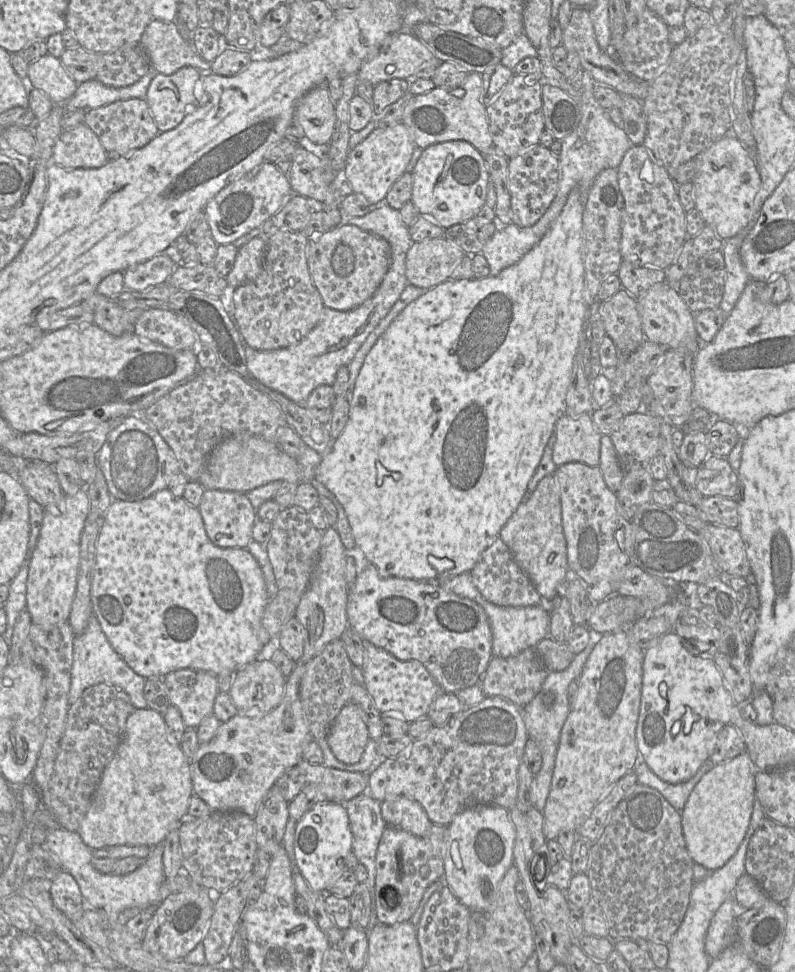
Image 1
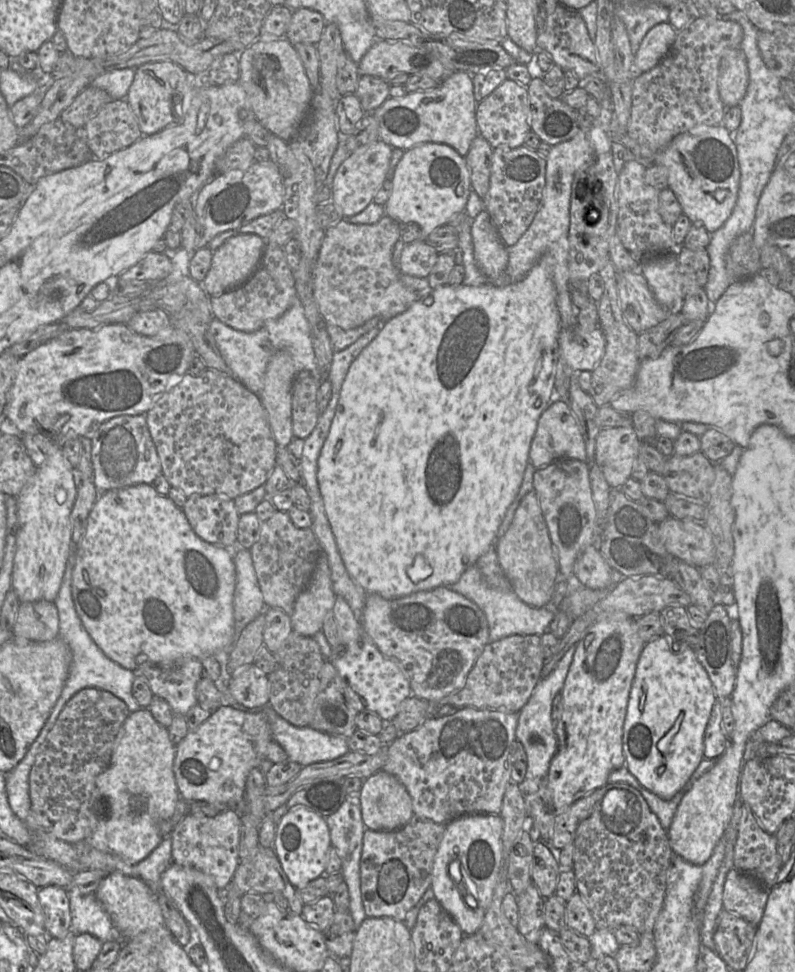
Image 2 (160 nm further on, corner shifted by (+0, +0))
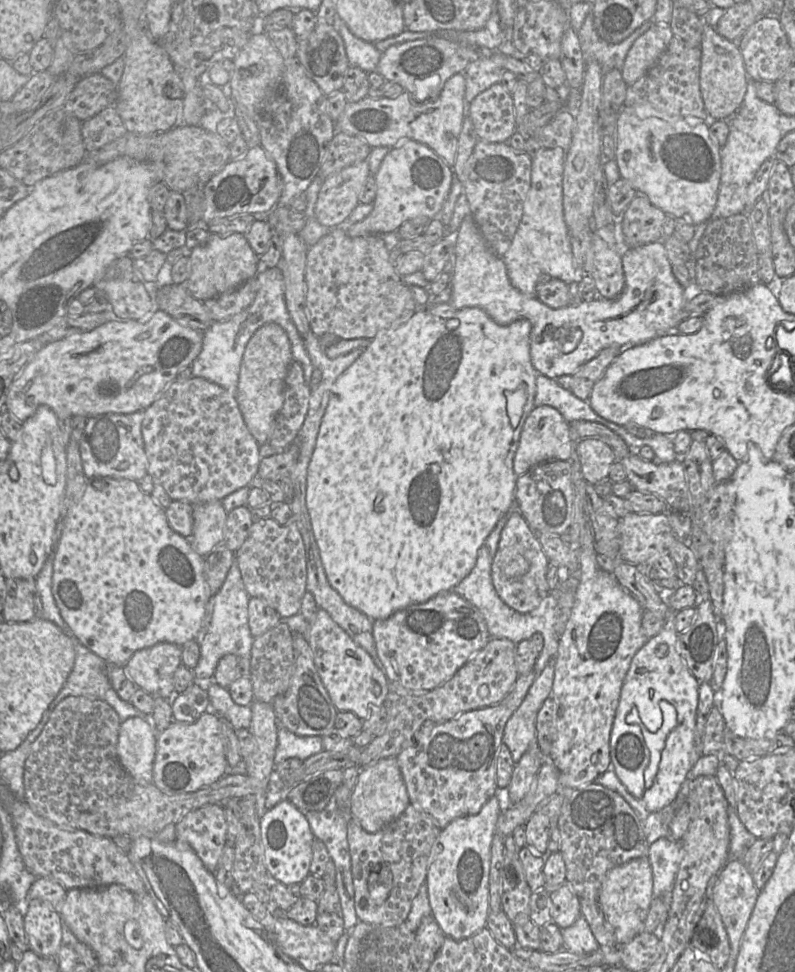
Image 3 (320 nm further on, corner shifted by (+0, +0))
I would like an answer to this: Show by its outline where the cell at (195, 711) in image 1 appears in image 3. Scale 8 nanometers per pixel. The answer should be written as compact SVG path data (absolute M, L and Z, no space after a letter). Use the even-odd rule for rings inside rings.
M159 642L136 651L123 665L131 680L153 697L171 700L175 694L174 673L182 664L181 645Z

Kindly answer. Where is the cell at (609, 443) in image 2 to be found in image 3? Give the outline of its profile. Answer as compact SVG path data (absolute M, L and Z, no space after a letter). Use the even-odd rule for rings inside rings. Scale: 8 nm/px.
M583 438L574 445L581 472L592 485L608 478L611 466L617 461L613 449L596 438Z

